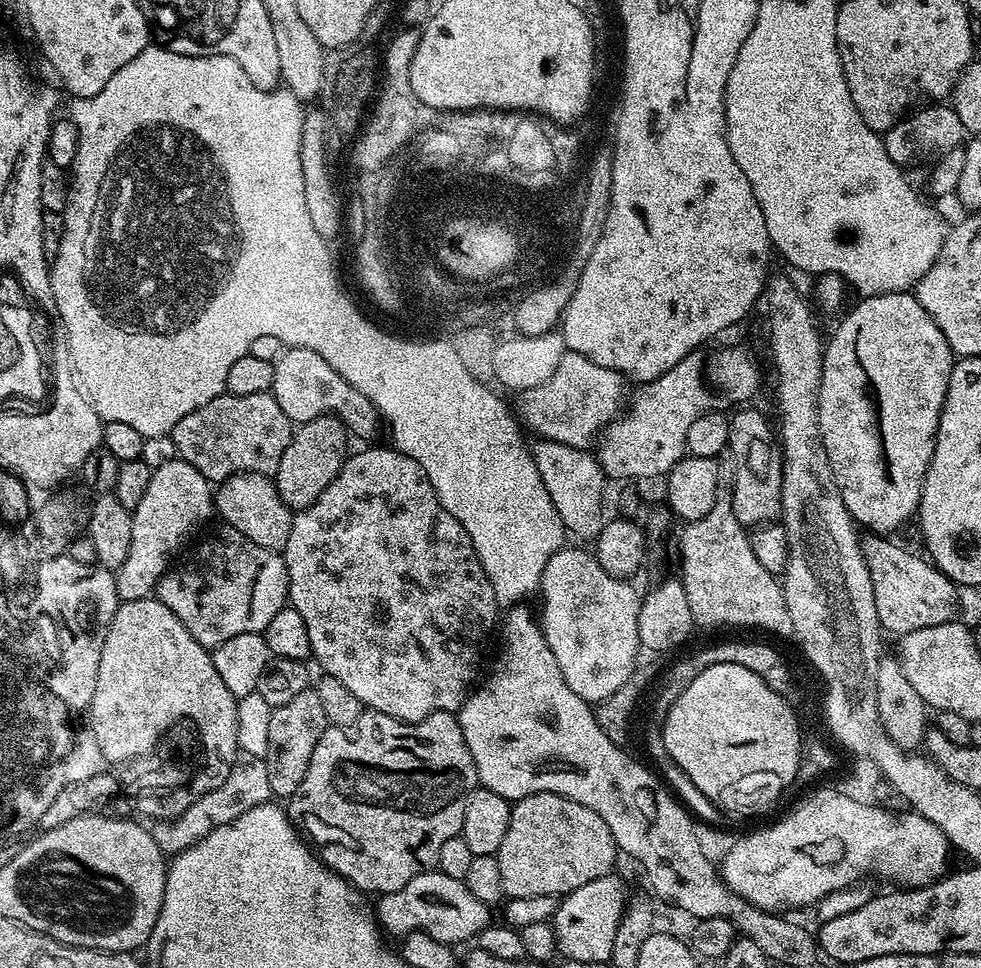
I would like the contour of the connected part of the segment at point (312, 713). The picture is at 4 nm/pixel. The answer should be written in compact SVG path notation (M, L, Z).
M310 686L297 694L286 706L272 709L270 714L269 746L263 758L266 764L267 777L270 778L272 796L291 798L302 783L302 777L310 766L310 757L314 755L314 746L318 746L318 738L329 727L322 702L318 698L315 687Z

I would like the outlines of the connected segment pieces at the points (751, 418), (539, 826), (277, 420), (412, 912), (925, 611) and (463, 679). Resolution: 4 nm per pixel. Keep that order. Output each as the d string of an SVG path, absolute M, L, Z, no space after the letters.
M744 406L731 413L728 421L726 452L734 462L734 486L732 487L734 518L738 518L738 522L744 529L752 530L759 525L767 525L781 519L784 461L780 455L773 421L768 421L758 409L748 407L752 406Z
M549 792L530 794L512 804L506 838L502 838L502 846L495 855L498 870L502 870L504 895L517 901L531 901L538 895L556 895L563 898L578 890L578 886L586 886L586 882L594 882L594 878L609 875L615 869L612 867L616 864L616 856L618 857L618 849L610 834L610 826L606 826L606 822L602 822L602 818L594 814L594 810L570 798Z
M271 391L256 394L216 396L194 414L186 414L170 433L175 455L194 466L210 482L223 482L240 472L275 477L279 459L289 446L294 423L282 412Z
M438 870L423 872L402 890L385 892L374 904L374 915L383 931L389 937L403 938L412 932L425 932L430 938L438 938L438 942L449 946L467 945L468 940L468 904L470 905L470 890L463 880L450 878L450 874L442 874Z
M865 533L860 539L860 550L870 572L874 591L874 606L881 629L901 636L912 631L949 623L956 608L957 587L931 561L894 544L881 533Z
M391 446L368 448L365 452L353 451L345 459L337 476L322 490L313 504L293 515L290 539L287 540L282 555L288 571L288 599L291 607L296 608L298 614L305 619L312 656L324 667L321 668L323 675L339 678L363 702L365 709L393 716L395 720L404 720L407 724L417 724L435 712L455 713L463 706L465 698L477 683L476 671L484 656L484 643L487 642L492 627L495 624L497 627L498 605L494 586L490 586L490 578L486 578L486 570L482 570L482 562L478 562L478 554L474 554L470 534L466 534L458 518L454 518L454 514L442 506L434 486L430 486L422 466L418 466L414 458Z

